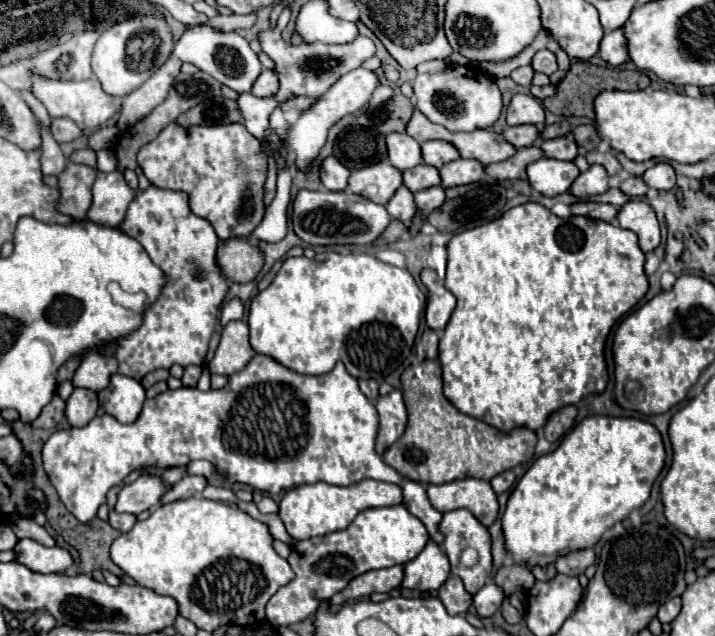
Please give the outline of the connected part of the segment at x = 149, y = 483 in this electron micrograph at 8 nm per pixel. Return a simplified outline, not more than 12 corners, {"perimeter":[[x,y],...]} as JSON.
{"perimeter":[[144,474],[118,492],[118,514],[140,514],[160,504],[170,488]]}

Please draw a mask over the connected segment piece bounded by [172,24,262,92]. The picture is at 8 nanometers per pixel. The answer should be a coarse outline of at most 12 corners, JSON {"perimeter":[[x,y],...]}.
{"perimeter":[[204,24],[172,54],[236,92],[262,72],[240,34]]}

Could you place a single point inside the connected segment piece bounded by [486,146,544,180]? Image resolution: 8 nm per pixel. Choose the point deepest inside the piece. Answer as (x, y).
(514, 168)

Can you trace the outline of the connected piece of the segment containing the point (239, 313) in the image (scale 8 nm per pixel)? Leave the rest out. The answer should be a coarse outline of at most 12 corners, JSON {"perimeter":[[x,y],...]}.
{"perimeter":[[232,298],[224,304],[220,324],[226,326],[232,320],[242,320],[244,302]]}

